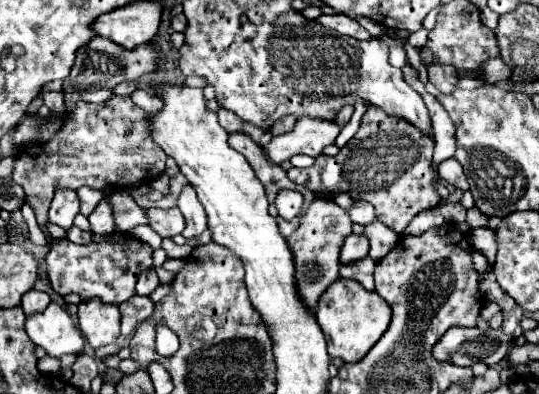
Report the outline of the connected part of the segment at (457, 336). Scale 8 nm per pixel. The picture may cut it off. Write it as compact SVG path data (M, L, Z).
M493 266L483 273L479 273L479 290L481 296L488 300L493 301L501 308L505 320L503 320L503 326L493 330L479 330L479 328L449 328L445 332L445 336L435 344L433 348L433 356L435 360L443 360L443 362L451 362L455 366L473 366L475 362L485 362L489 366L501 362L505 356L507 356L507 350L509 350L509 344L521 336L521 318L523 318L523 308L519 308L519 304L515 304L513 299L505 294L497 283L496 277L493 273Z

